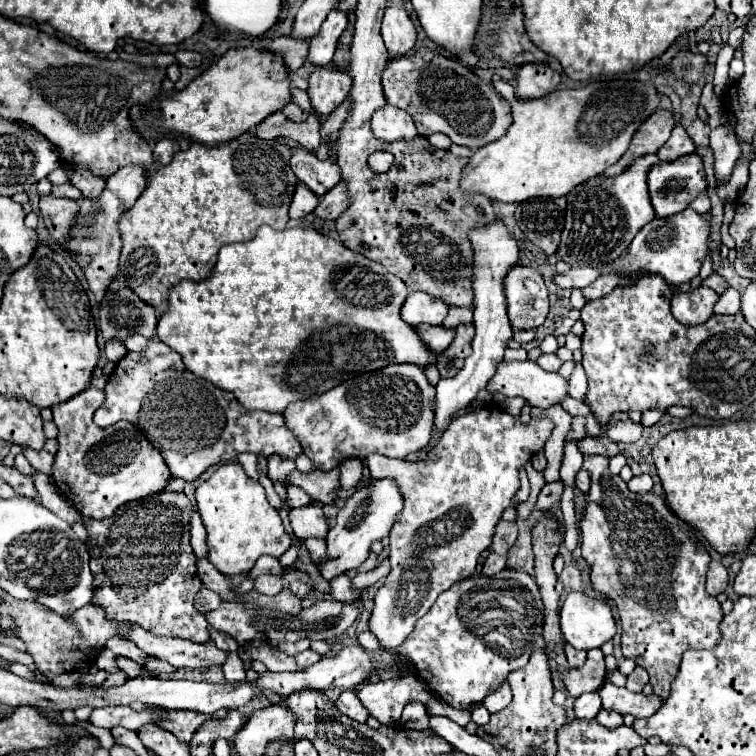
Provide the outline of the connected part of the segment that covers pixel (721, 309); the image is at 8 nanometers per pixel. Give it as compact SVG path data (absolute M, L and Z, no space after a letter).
M726 288L714 306L714 314L730 314L732 316L738 310L740 310L740 292L734 288Z

